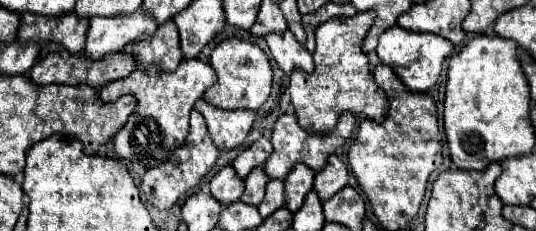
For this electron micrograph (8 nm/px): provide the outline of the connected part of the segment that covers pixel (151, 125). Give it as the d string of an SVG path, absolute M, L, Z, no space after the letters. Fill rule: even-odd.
M192 58L188 62L180 62L178 70L168 74L144 74L142 70L134 70L128 78L120 82L110 82L100 90L102 102L114 102L124 94L136 96L138 104L130 114L124 130L114 138L114 152L128 160L140 160L146 168L154 168L164 162L172 150L180 148L188 136L188 118L194 110L194 104L204 96L208 86L216 82L216 74L210 64Z

